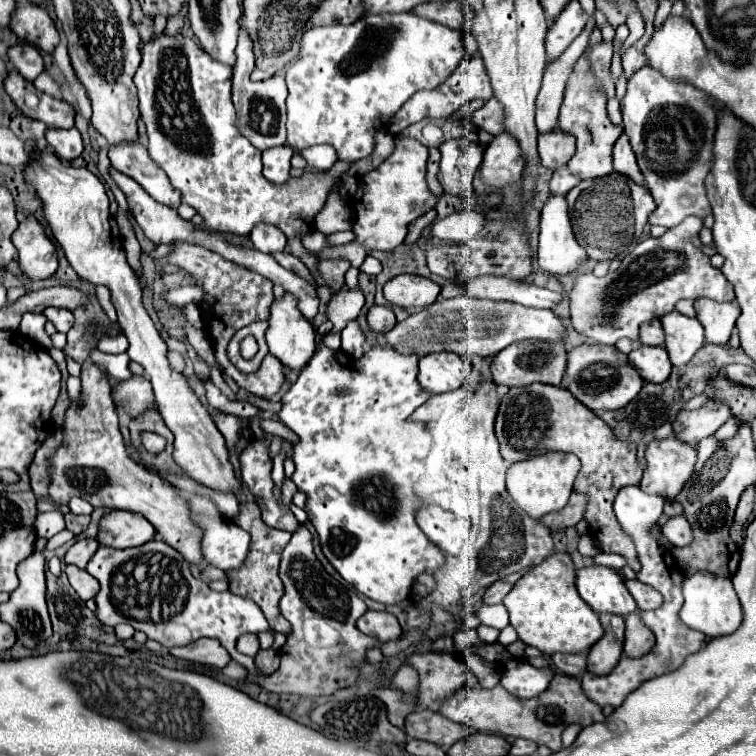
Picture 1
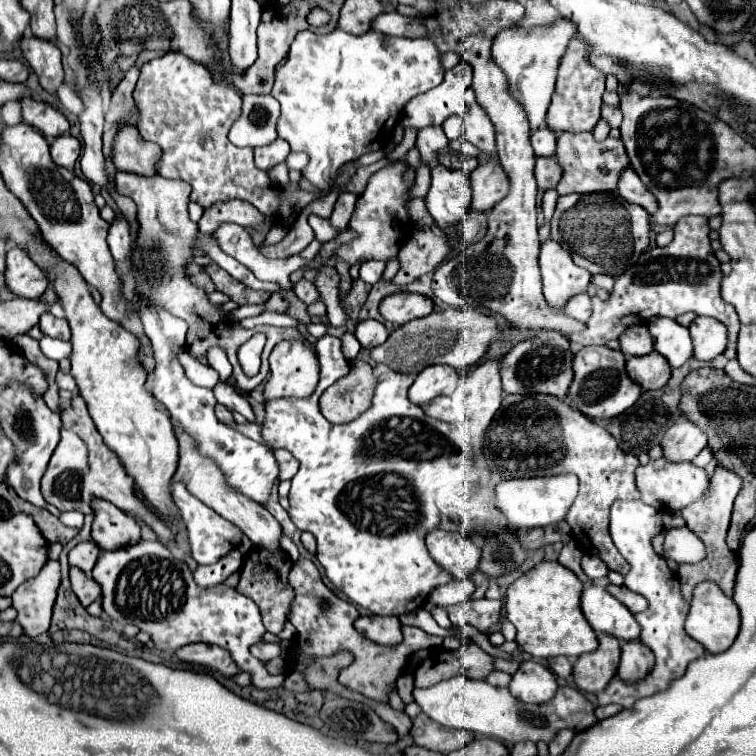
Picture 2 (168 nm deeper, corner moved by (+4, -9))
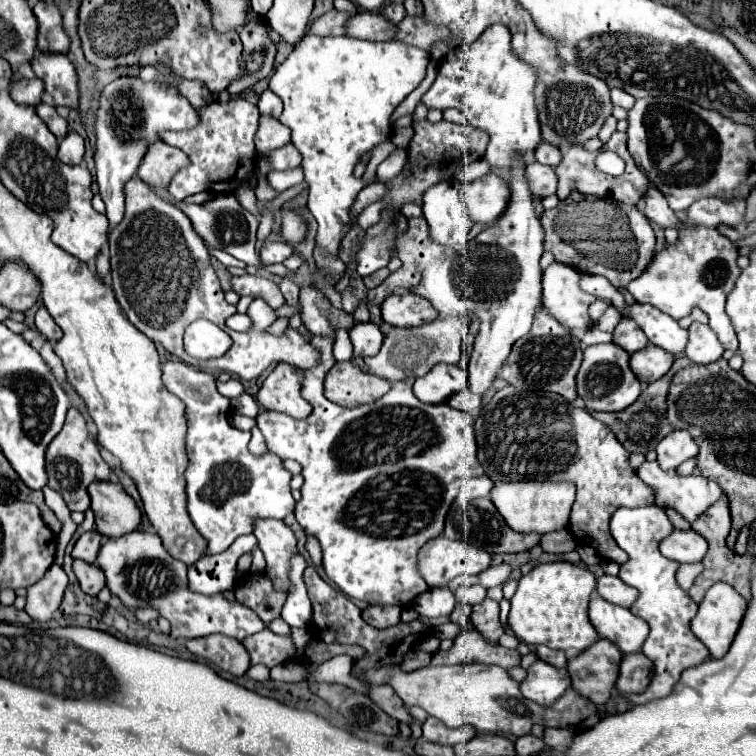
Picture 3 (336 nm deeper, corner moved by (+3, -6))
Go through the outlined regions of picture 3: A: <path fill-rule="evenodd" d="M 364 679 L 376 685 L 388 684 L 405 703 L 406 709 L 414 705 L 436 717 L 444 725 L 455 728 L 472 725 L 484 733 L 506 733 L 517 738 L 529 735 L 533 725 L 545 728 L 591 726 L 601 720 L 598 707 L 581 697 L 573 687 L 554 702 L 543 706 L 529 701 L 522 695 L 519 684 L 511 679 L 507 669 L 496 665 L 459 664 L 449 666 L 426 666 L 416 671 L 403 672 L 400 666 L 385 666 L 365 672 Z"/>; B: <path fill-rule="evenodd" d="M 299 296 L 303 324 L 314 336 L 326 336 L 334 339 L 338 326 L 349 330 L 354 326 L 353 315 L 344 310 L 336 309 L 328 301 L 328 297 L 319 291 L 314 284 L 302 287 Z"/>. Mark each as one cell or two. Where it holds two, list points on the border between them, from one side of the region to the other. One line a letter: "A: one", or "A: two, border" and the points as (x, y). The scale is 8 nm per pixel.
A: one
B: one

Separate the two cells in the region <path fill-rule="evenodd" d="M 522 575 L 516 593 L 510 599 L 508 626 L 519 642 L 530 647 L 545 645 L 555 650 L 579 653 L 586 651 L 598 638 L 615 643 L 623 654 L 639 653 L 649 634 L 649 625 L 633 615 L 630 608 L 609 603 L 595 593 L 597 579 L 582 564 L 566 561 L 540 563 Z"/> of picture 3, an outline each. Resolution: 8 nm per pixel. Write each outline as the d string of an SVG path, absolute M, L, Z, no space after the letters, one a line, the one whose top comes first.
M566 561L540 563L522 575L516 593L510 599L508 626L519 642L530 647L545 645L555 650L579 653L598 641L600 635L588 618L587 608L595 593L597 579L582 564Z
M594 593L590 598L587 613L590 622L592 622L592 625L598 631L600 638L609 639L612 643L615 643L623 654L641 652L644 641L646 641L649 634L649 625L641 617L633 615L630 608L609 603L606 599Z

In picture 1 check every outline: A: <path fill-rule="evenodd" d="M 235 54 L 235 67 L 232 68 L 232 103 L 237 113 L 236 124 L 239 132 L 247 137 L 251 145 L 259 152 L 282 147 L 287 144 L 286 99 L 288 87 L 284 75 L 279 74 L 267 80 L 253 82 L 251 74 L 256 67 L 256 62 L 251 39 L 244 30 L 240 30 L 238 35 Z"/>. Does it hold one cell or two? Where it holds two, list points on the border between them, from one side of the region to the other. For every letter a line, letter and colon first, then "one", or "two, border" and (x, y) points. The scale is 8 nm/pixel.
A: one

